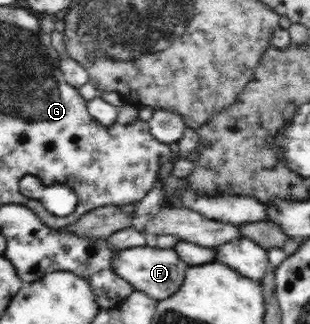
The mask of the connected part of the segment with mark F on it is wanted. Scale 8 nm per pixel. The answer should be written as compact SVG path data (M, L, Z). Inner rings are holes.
M145 245L121 252L117 251L111 262L111 267L122 279L130 282L135 291L144 292L156 301L162 301L166 297L173 296L181 288L186 270L190 265L179 258L175 248L165 249L159 248L159 246L151 248Z

